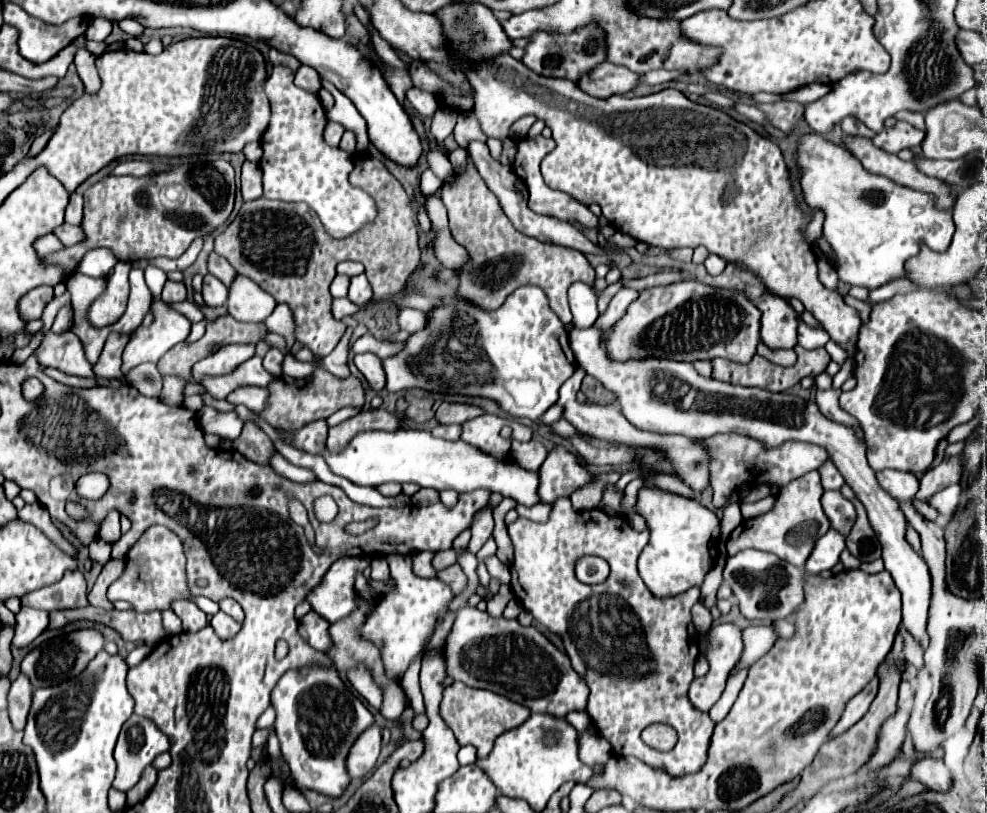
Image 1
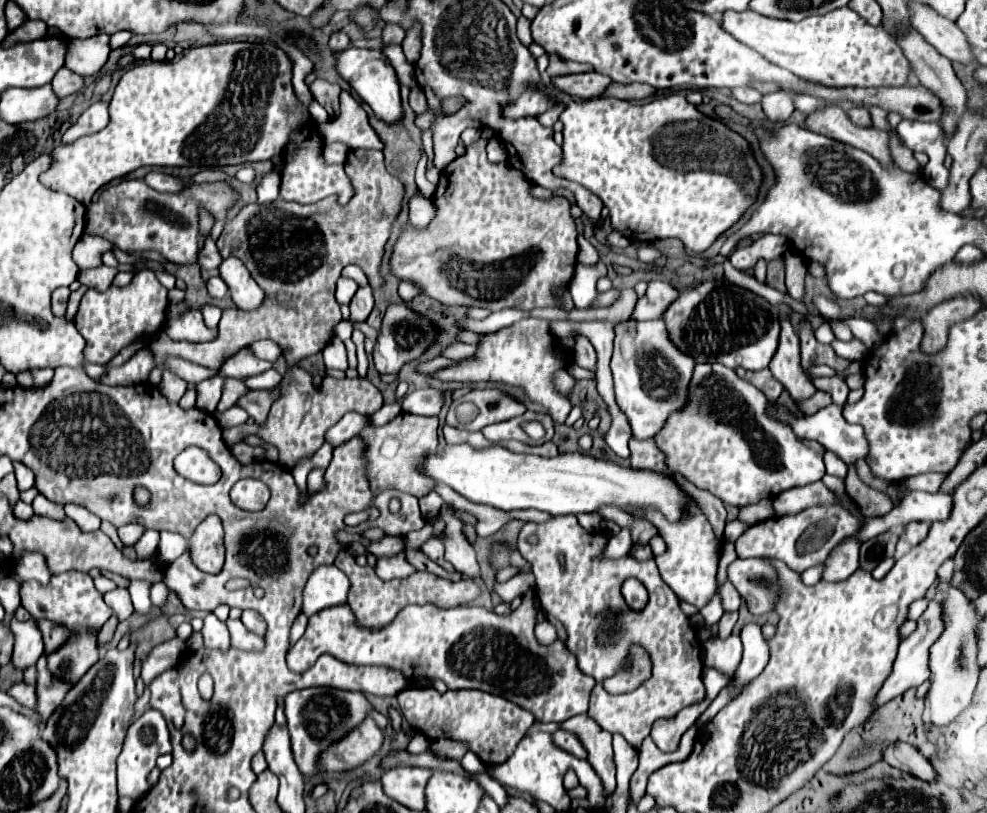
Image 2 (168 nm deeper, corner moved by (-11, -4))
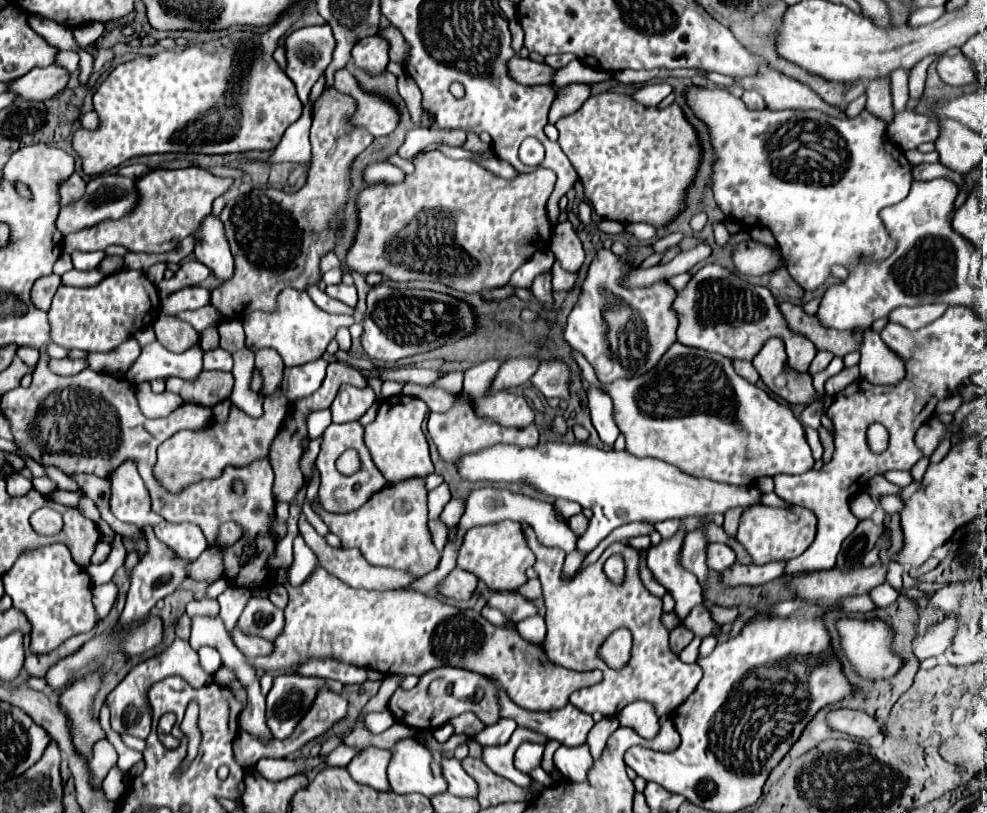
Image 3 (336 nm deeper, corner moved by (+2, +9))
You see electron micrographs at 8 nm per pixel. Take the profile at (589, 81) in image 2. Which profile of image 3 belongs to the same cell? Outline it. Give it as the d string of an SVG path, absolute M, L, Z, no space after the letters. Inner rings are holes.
M515 56L513 60L509 60L509 72L517 82L527 86L553 84L553 78L555 78L555 68L551 68L549 64L539 64L521 56Z

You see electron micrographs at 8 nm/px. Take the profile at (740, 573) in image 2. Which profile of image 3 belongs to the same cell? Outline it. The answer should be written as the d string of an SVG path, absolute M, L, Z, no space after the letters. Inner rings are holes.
M709 544L707 548L707 564L711 570L717 570L717 572L725 572L733 566L735 560L735 552L725 546L725 544Z

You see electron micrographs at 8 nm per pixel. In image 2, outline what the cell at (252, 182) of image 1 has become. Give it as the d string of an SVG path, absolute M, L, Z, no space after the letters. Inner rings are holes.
M274 171L268 173L258 185L258 203L270 203L278 199L278 187L280 187L280 175Z

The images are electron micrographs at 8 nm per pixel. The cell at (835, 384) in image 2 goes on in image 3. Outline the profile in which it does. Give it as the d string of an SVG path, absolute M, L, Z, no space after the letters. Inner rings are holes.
M817 352L817 356L813 358L813 362L811 362L811 366L809 366L809 374L815 376L817 372L825 370L831 360L833 360L833 354L831 354L831 352Z

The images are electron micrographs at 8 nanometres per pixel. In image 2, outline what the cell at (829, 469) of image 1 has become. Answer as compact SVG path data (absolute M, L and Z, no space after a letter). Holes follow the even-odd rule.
M826 451L826 453L824 453L824 463L826 463L826 473L836 475L836 477L846 477L848 467L846 467L846 463L844 463L838 455Z

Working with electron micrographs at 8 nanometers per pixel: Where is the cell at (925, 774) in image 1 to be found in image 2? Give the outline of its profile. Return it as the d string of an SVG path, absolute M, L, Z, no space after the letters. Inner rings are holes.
M892 743L888 745L884 751L882 751L882 759L886 763L890 763L892 767L904 771L904 773L910 773L910 775L916 775L924 781L932 781L936 779L936 773L934 773L934 767L930 765L930 761L920 755L916 751L916 747L908 745L908 743Z

